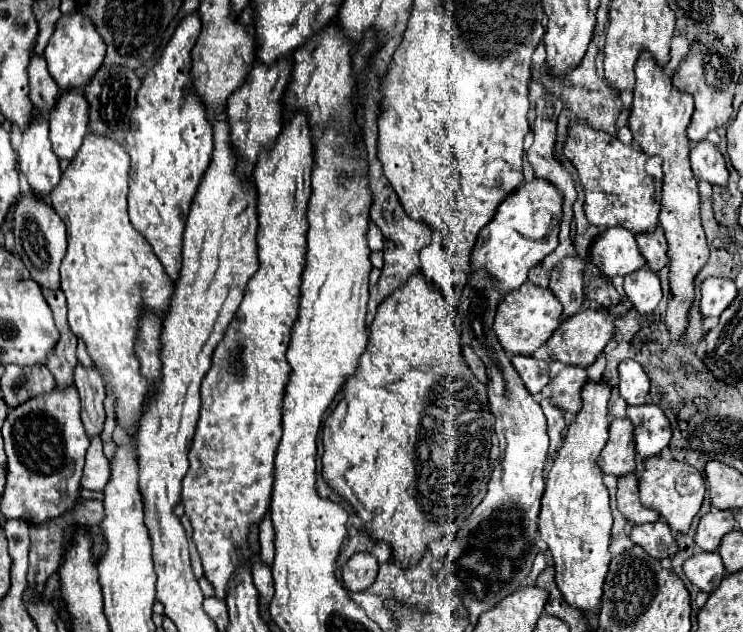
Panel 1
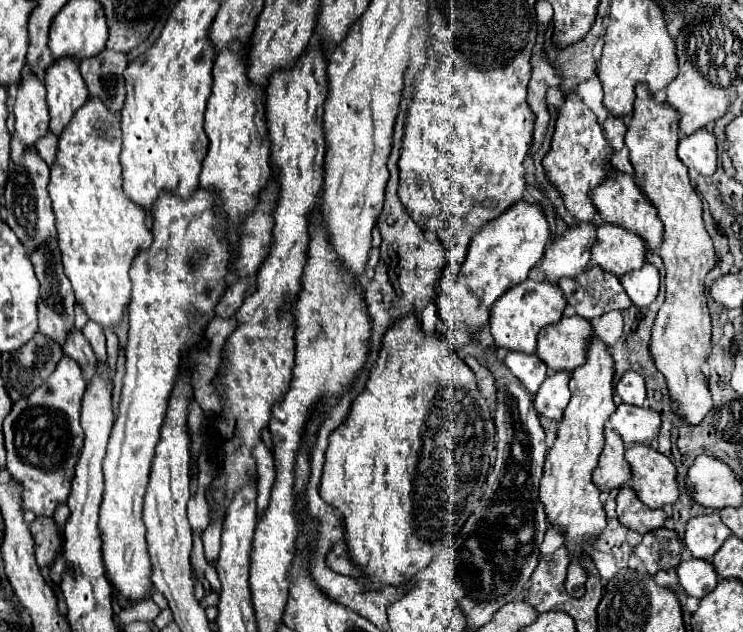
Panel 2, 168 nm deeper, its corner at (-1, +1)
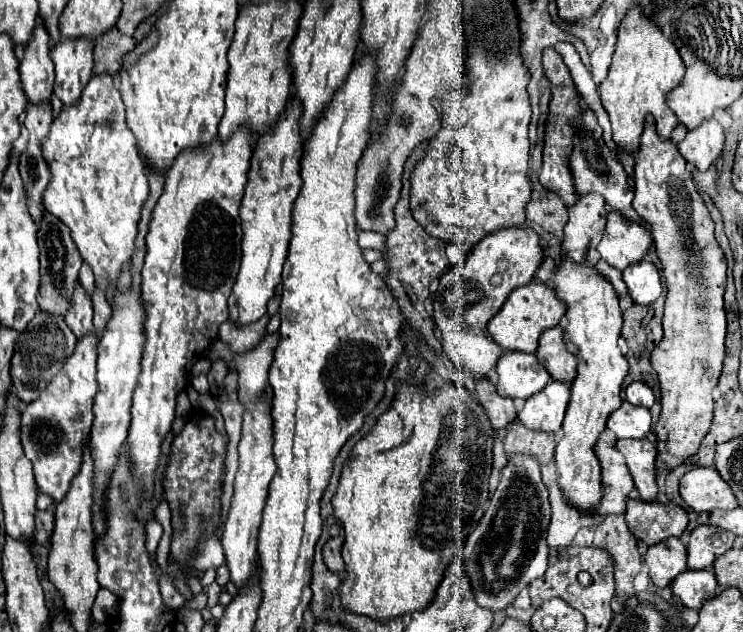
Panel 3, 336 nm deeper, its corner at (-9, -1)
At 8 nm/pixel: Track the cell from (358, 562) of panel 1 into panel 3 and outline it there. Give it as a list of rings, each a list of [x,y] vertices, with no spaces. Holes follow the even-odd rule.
[[[338,535],[338,537],[328,539],[326,545],[324,545],[324,549],[322,549],[322,557],[324,557],[326,567],[330,571],[334,571],[338,577],[344,577],[344,561],[342,561],[342,555],[340,555],[342,543],[344,543],[344,537]]]

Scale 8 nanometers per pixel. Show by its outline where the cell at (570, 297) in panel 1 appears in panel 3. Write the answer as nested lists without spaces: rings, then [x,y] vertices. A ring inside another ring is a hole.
[[[578,195],[578,203],[568,207],[568,223],[564,227],[562,251],[580,261],[586,249],[604,233],[606,201],[602,195]]]

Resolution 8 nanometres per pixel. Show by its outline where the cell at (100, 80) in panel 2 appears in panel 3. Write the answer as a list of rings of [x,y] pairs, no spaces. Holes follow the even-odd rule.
[[[116,27],[106,31],[102,39],[96,39],[96,49],[94,49],[94,73],[118,73],[122,67],[122,57],[128,53],[136,41],[130,35],[122,35]]]

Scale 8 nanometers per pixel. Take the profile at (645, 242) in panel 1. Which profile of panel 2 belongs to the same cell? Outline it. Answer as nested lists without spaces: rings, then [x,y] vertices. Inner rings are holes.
[[[612,173],[612,177],[608,177],[602,185],[598,185],[592,193],[590,193],[594,205],[598,207],[600,211],[600,217],[606,221],[606,223],[614,223],[614,225],[620,225],[628,231],[634,231],[638,233],[650,251],[656,251],[660,245],[662,245],[662,221],[658,219],[658,213],[656,209],[650,205],[648,197],[644,197],[644,193],[638,189],[638,185],[634,185],[634,177],[632,175],[626,175],[626,173]]]

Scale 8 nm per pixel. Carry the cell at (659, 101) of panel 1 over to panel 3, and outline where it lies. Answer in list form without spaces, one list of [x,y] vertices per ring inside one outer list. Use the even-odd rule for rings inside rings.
[[[652,117],[646,119],[646,127],[642,133],[638,161],[634,165],[634,183],[636,183],[634,209],[652,233],[654,249],[662,263],[662,275],[666,279],[666,301],[662,317],[664,337],[652,353],[652,367],[658,373],[658,383],[662,393],[660,397],[662,411],[652,429],[656,435],[656,449],[658,449],[656,471],[660,473],[660,471],[672,471],[678,465],[682,465],[688,457],[692,457],[698,451],[700,441],[704,439],[712,423],[714,415],[712,389],[718,383],[718,377],[722,373],[722,361],[726,357],[726,347],[724,347],[726,309],[722,299],[726,285],[726,257],[722,255],[722,249],[714,239],[712,217],[694,187],[684,157],[676,149],[674,141],[658,137]]]

